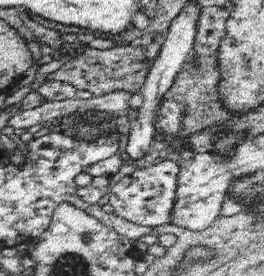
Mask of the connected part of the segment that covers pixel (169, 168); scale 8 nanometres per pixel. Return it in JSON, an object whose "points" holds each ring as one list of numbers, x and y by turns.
{"points":[[163,160,146,168,137,168,131,175,121,178,111,188,108,201,113,206,113,213,145,227,169,224,172,220,171,208,176,200,178,169,178,162]]}

